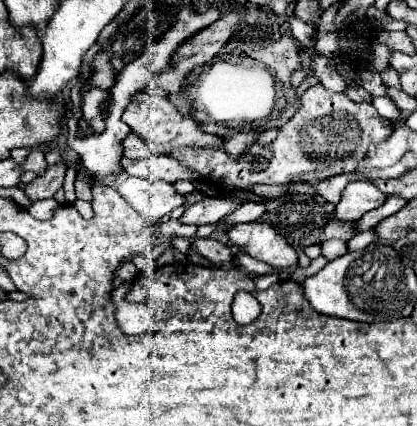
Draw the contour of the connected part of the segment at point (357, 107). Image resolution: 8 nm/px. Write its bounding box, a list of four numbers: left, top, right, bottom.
[169,83,393,189]

